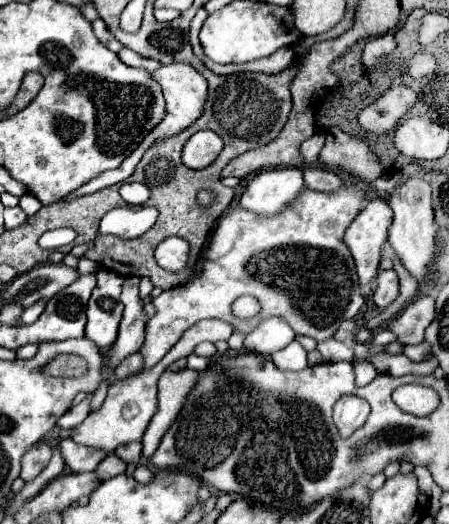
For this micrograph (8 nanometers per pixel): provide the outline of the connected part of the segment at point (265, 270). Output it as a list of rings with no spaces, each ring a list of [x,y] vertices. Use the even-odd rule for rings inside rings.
[[[344,184],[336,192],[318,192],[318,190],[306,188],[294,198],[294,202],[284,206],[274,216],[262,216],[262,214],[250,212],[244,208],[234,208],[232,212],[226,212],[220,218],[210,238],[210,244],[202,260],[202,272],[194,276],[190,282],[170,288],[152,300],[152,304],[156,304],[156,314],[146,322],[146,340],[140,350],[144,358],[144,370],[158,364],[164,358],[164,354],[182,338],[182,334],[204,318],[224,320],[234,330],[246,336],[260,322],[272,316],[278,316],[286,320],[296,334],[314,338],[316,342],[324,342],[332,338],[338,326],[344,320],[352,320],[364,304],[364,298],[358,286],[358,274],[354,268],[354,260],[342,240],[344,230],[362,210],[362,200],[364,200],[364,194],[358,188]],[[242,294],[254,296],[262,306],[262,310],[252,320],[238,320],[230,312],[230,304]]]

